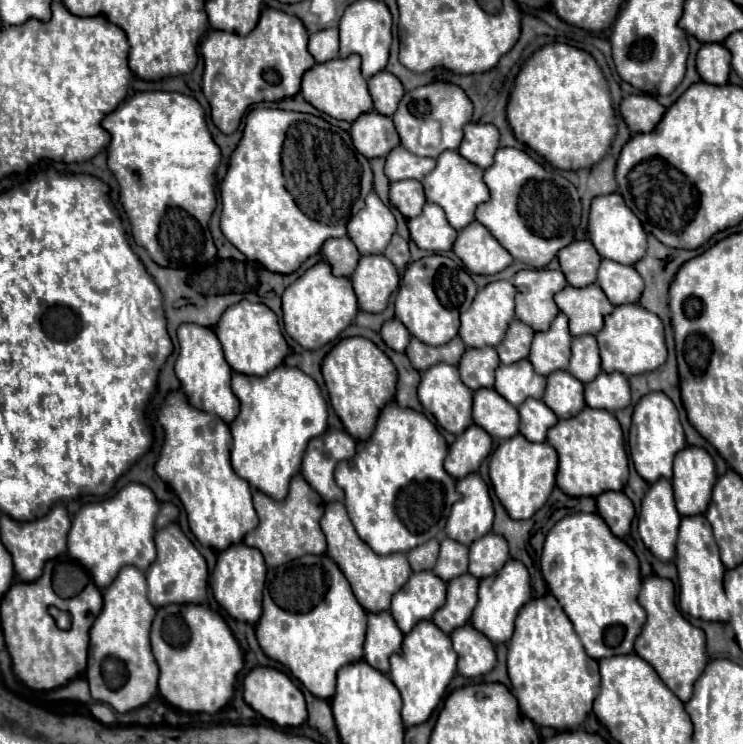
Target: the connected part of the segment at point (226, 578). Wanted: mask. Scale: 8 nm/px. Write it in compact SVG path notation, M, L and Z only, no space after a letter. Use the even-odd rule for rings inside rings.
M232 544L218 554L216 568L212 572L212 592L218 604L236 620L244 620L256 624L262 612L262 588L266 580L266 564L262 554L256 548L246 544Z

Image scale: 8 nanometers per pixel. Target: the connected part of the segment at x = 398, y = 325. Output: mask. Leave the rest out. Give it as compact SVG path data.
M398 318L386 320L386 322L382 324L380 336L382 336L382 340L386 342L386 346L392 348L392 350L396 350L396 352L404 352L406 346L408 346L408 340L410 340L408 330L404 328L404 324L402 324Z

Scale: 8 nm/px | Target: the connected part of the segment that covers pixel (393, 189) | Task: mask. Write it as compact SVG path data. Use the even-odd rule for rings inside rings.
M398 180L390 184L390 204L400 210L404 218L414 218L422 212L426 198L418 180Z

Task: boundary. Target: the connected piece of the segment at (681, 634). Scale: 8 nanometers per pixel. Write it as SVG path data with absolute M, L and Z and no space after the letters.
M650 576L644 580L640 596L640 606L646 610L648 618L634 642L634 652L654 666L662 682L682 700L688 702L692 696L692 686L706 666L706 636L700 628L692 626L674 604L674 584L660 576Z

